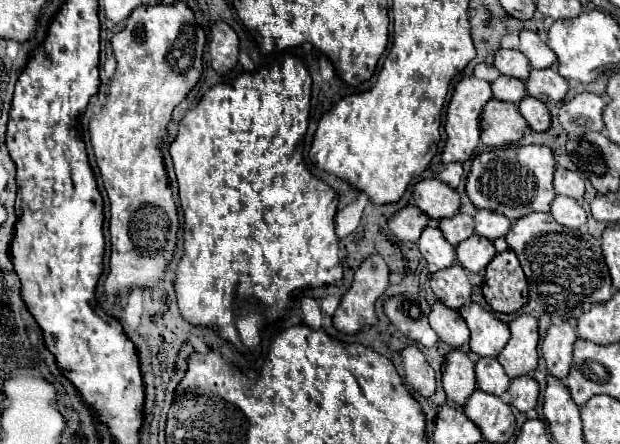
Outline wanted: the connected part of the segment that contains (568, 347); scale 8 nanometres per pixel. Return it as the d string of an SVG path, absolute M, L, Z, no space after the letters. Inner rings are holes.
M568 322L554 324L546 332L546 338L542 342L542 354L544 354L544 360L546 360L548 372L554 378L566 380L566 376L570 374L572 346L574 346L576 340L578 340L576 330Z

